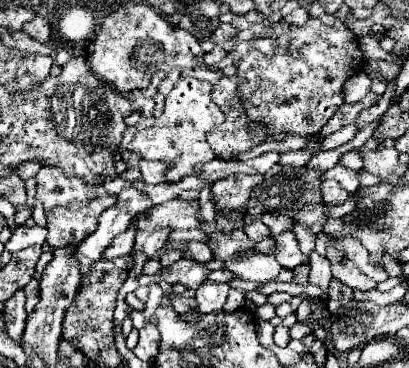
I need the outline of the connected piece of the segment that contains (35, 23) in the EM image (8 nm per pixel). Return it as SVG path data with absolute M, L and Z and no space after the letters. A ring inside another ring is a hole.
M35 17L33 21L25 23L25 25L23 25L23 31L25 31L25 33L31 37L31 39L41 41L41 43L45 43L45 41L51 37L49 23L47 23L43 17Z

